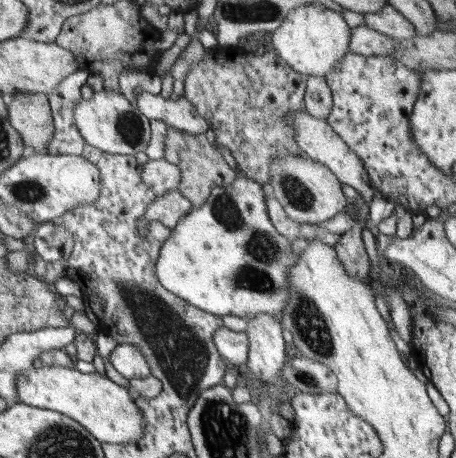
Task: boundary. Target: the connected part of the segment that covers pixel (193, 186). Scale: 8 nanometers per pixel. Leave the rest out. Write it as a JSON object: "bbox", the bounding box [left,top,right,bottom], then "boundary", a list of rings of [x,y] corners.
{"bbox":[164,126,237,209],"boundary":[[[167,126],[167,143],[165,143],[164,158],[169,163],[180,168],[181,180],[178,191],[193,203],[198,209],[206,203],[208,196],[215,187],[224,187],[235,181],[237,171],[232,169],[221,154],[219,147],[213,146],[206,138],[206,134],[190,135],[185,131],[178,131]]]}

